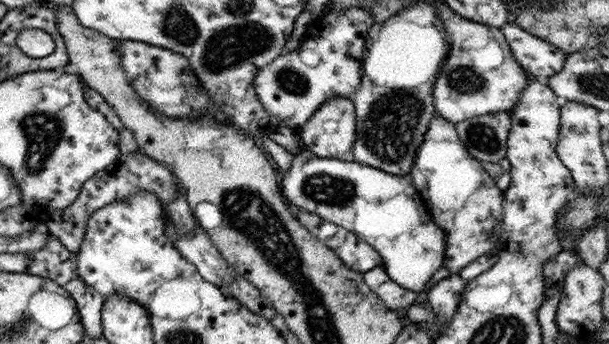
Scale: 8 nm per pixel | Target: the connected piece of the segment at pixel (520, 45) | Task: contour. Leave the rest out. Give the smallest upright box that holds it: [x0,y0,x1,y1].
[500,23,567,81]

